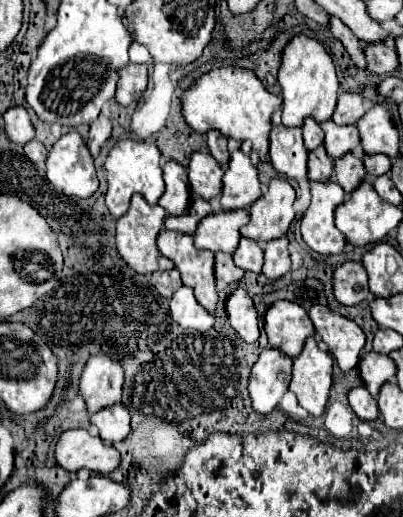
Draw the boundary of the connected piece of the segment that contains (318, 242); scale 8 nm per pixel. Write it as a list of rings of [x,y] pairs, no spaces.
[[[311,182],[311,204],[301,218],[301,234],[307,246],[319,254],[339,254],[345,246],[345,236],[333,222],[333,210],[341,202],[345,202],[345,192],[339,184]]]

